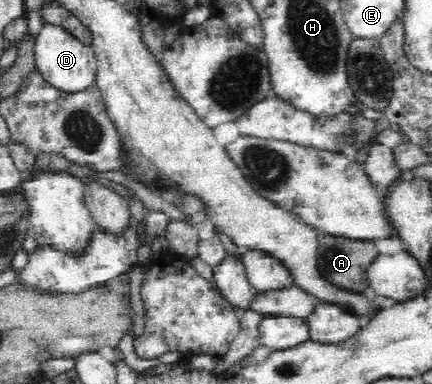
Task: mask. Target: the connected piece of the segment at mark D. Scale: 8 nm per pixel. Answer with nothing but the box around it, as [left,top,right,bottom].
[34,21,97,91]

